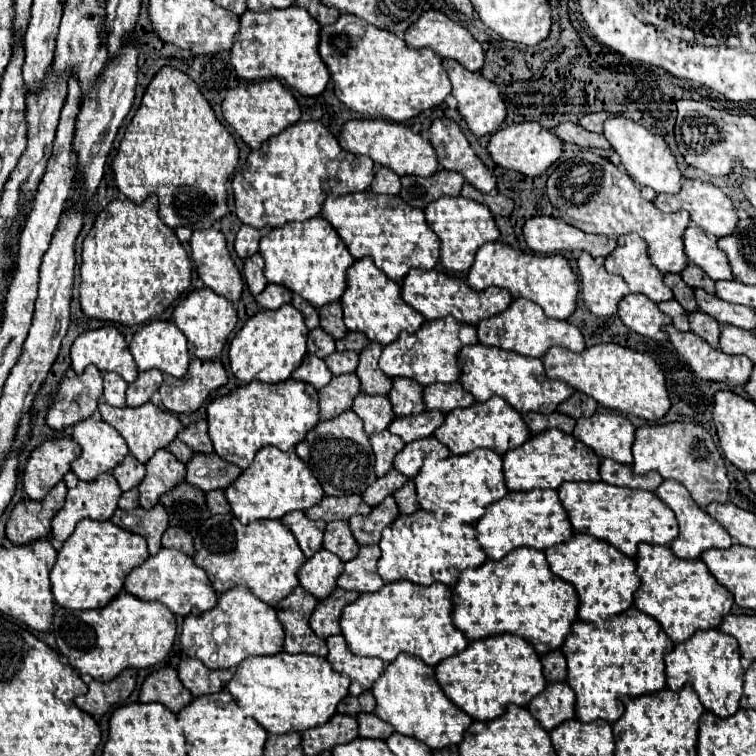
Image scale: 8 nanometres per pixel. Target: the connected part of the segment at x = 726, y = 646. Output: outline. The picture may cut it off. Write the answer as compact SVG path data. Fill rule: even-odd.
M718 629L698 631L688 641L678 643L672 653L666 655L666 679L672 691L680 691L684 685L690 685L706 711L718 717L732 717L740 709L740 695L742 695L742 675L744 669L740 665L740 649L736 639L724 635Z

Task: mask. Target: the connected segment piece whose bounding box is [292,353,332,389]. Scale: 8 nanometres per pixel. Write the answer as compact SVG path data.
M308 353L308 355L304 357L302 365L292 373L292 379L296 379L296 381L308 381L308 383L312 383L316 389L322 389L322 387L326 387L326 385L330 383L332 373L328 371L326 363L324 363L320 357Z

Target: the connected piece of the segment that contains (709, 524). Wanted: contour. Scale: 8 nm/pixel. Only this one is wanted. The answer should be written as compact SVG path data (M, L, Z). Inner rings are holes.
M674 479L664 481L664 483L658 487L656 493L658 493L658 497L674 511L674 515L676 515L676 519L678 519L678 525L680 525L680 535L678 535L676 541L672 541L672 545L670 545L670 549L676 553L676 557L680 557L680 559L696 559L696 557L700 557L706 549L712 549L712 547L716 547L716 549L726 549L726 547L732 545L732 537L728 535L728 531L726 531L720 523L716 523L706 511L702 511L702 509L694 503L694 499L690 497L688 489L686 489L680 481L674 481Z

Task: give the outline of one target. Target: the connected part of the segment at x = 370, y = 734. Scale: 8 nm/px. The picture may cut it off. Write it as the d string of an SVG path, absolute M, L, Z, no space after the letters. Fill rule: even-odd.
M360 713L356 719L360 725L360 737L386 741L394 733L394 727L388 725L386 721L382 721L380 717L376 717L374 713Z

